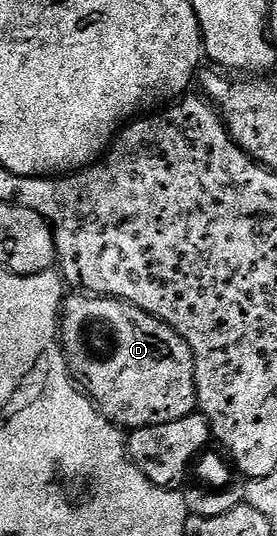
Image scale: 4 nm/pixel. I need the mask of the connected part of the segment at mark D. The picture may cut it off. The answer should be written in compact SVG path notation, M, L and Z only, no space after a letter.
M87 291L65 296L60 307L58 336L73 378L92 398L100 414L112 424L131 431L147 425L170 423L197 412L196 368L187 343L165 321L118 297L102 297Z

